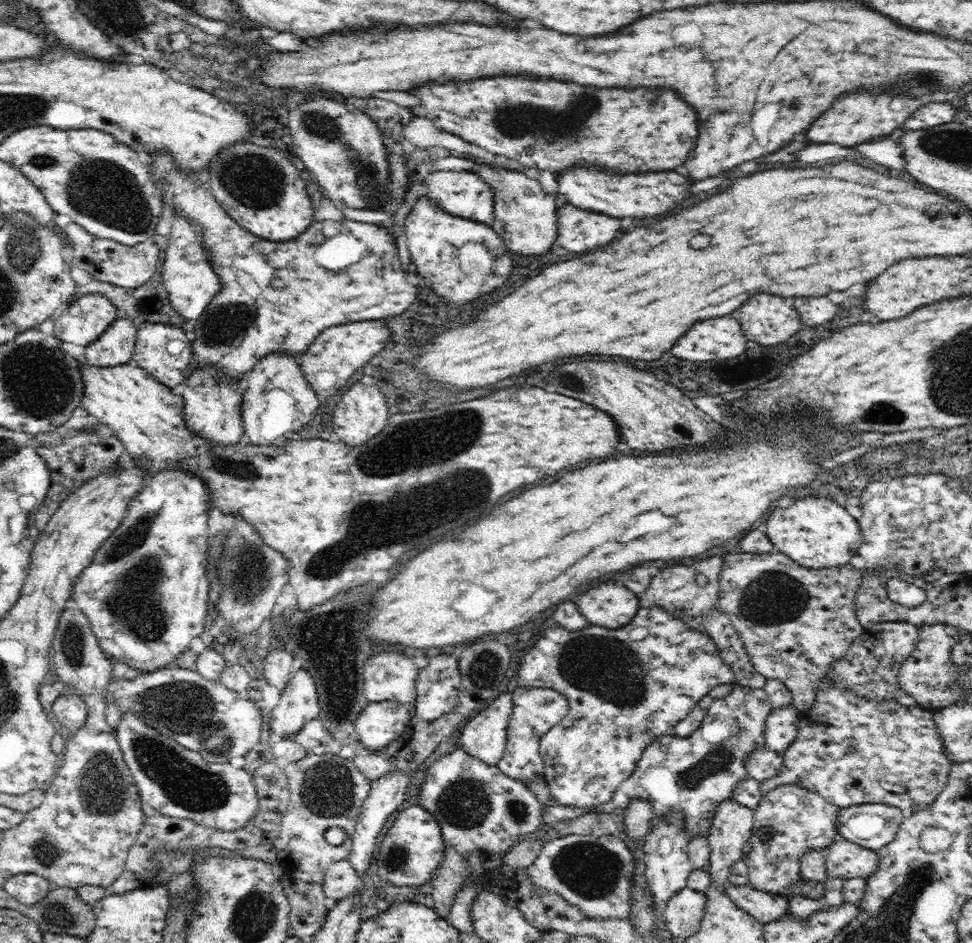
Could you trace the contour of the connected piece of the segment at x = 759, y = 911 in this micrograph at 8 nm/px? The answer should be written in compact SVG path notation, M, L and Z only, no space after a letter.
M728 882L725 893L731 897L734 904L763 925L788 913L789 899L785 895L772 895L763 890L756 890L749 882L742 887L735 887Z

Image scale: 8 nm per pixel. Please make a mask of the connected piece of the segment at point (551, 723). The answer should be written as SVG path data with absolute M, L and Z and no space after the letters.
M517 688L513 694L513 712L507 730L508 740L497 765L506 776L528 786L536 778L545 776L544 763L539 753L542 734L562 722L570 708L566 695L550 688Z

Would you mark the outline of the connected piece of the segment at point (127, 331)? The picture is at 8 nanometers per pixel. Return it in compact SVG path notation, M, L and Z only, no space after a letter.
M118 315L109 328L85 348L86 363L109 367L132 362L136 332L132 319Z

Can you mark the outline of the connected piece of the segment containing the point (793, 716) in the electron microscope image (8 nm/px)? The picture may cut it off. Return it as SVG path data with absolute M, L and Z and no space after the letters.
M793 704L772 710L765 723L765 745L770 750L783 754L793 743L798 732L799 714Z

